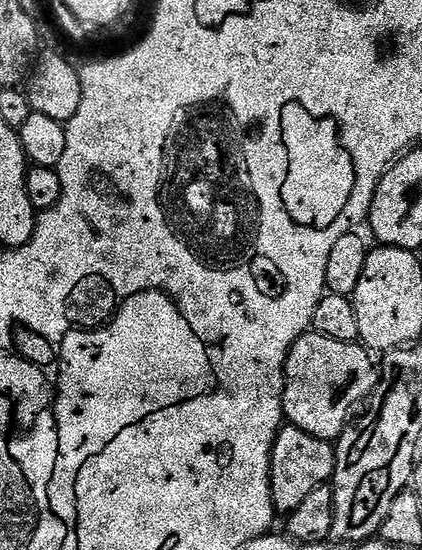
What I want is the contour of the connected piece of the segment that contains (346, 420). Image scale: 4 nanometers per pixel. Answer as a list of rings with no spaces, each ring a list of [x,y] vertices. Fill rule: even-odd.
[[[313,331],[296,339],[286,360],[286,386],[282,396],[285,420],[316,439],[337,442],[352,421],[350,412],[378,388],[379,366],[373,359],[371,350],[353,341],[328,339],[328,335]]]

